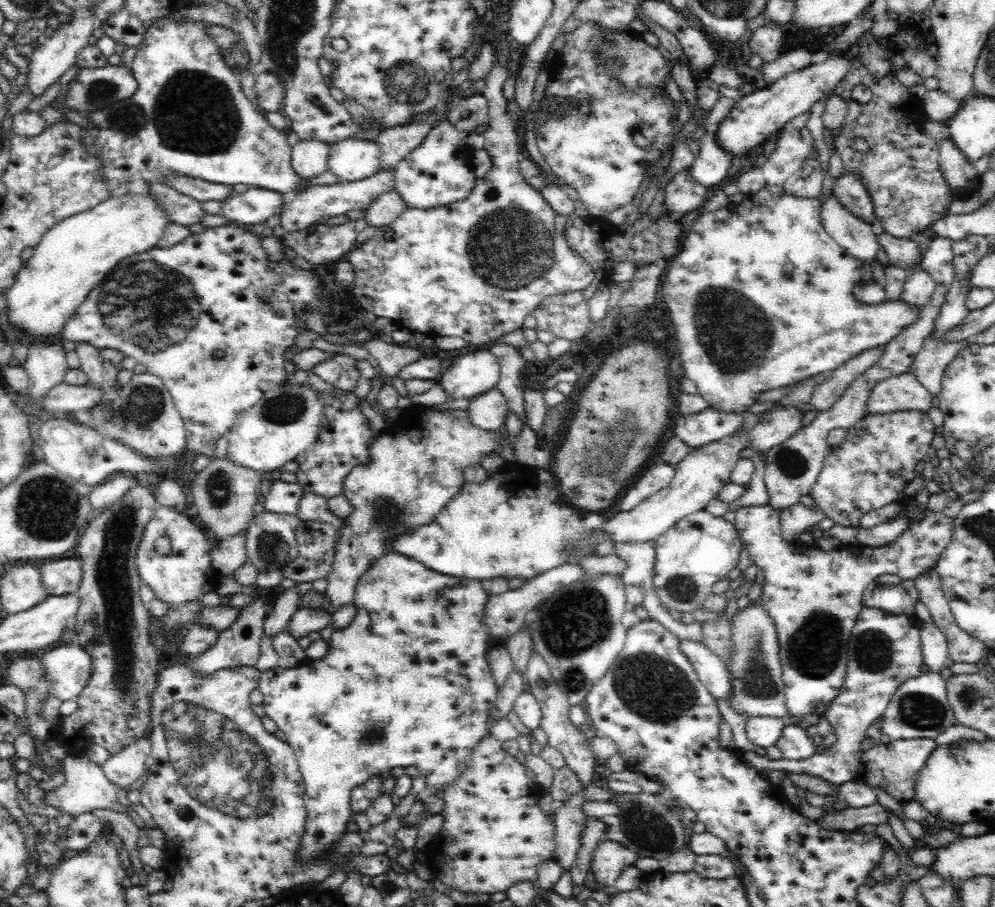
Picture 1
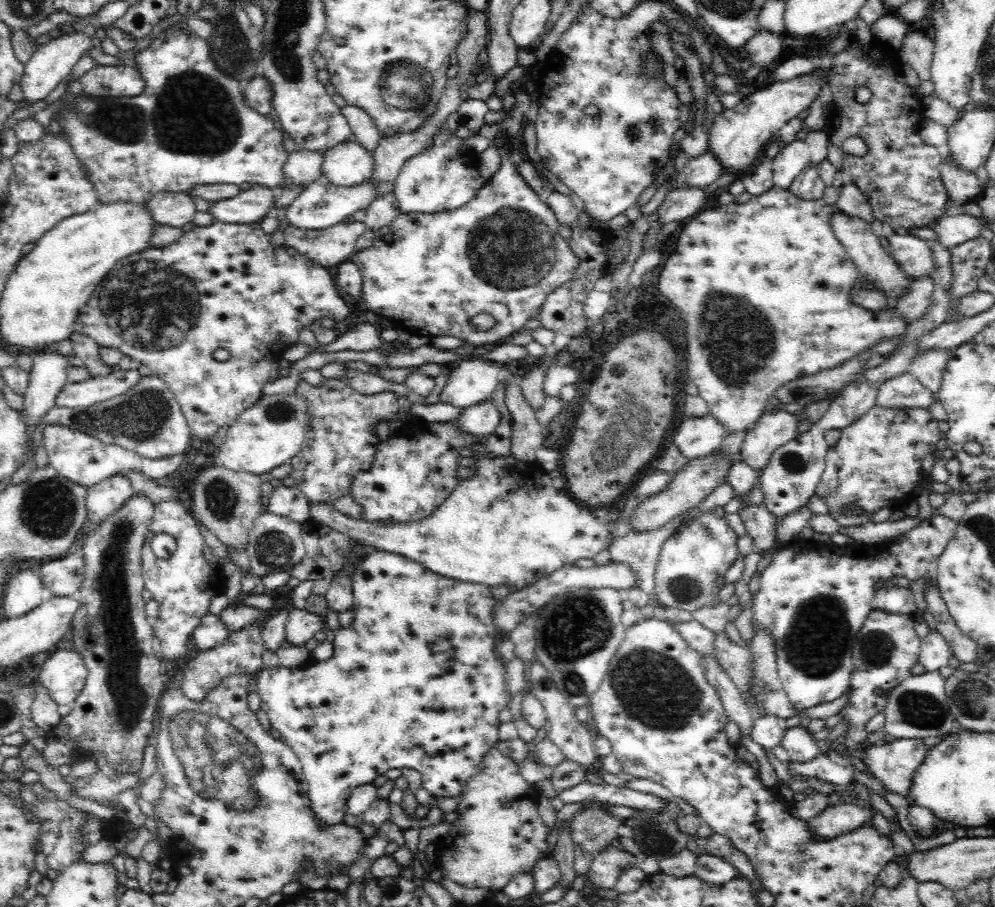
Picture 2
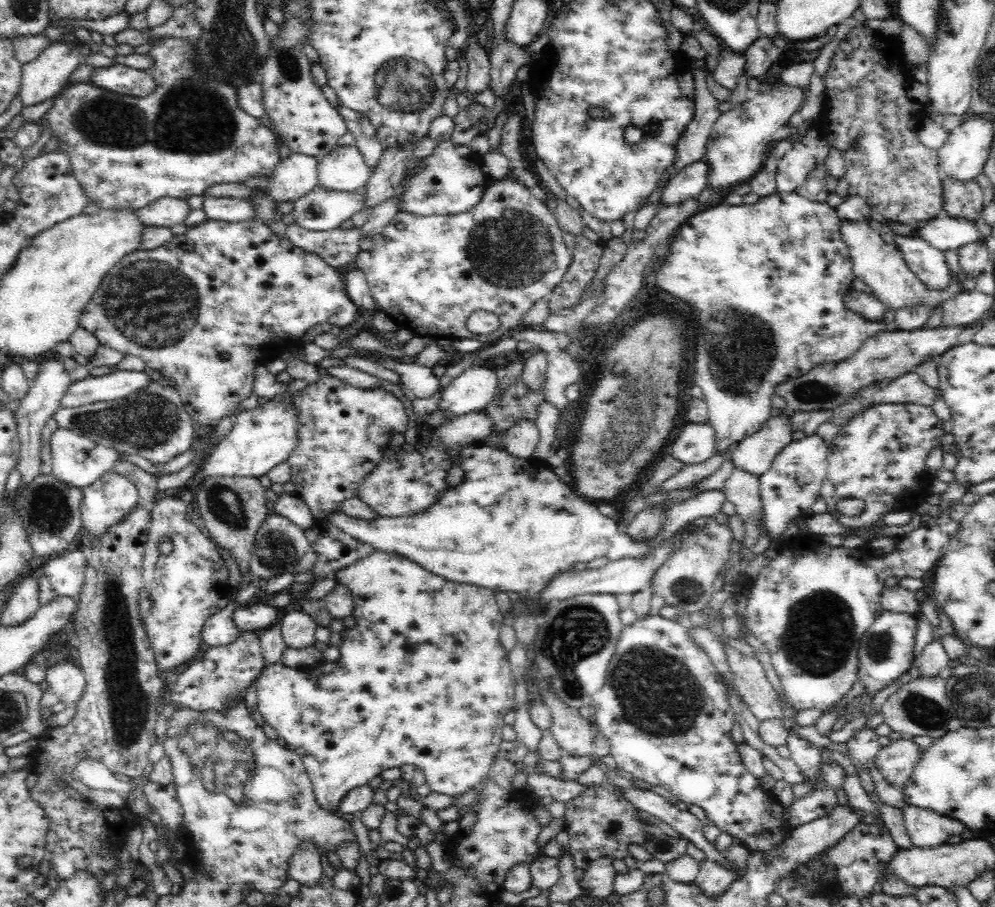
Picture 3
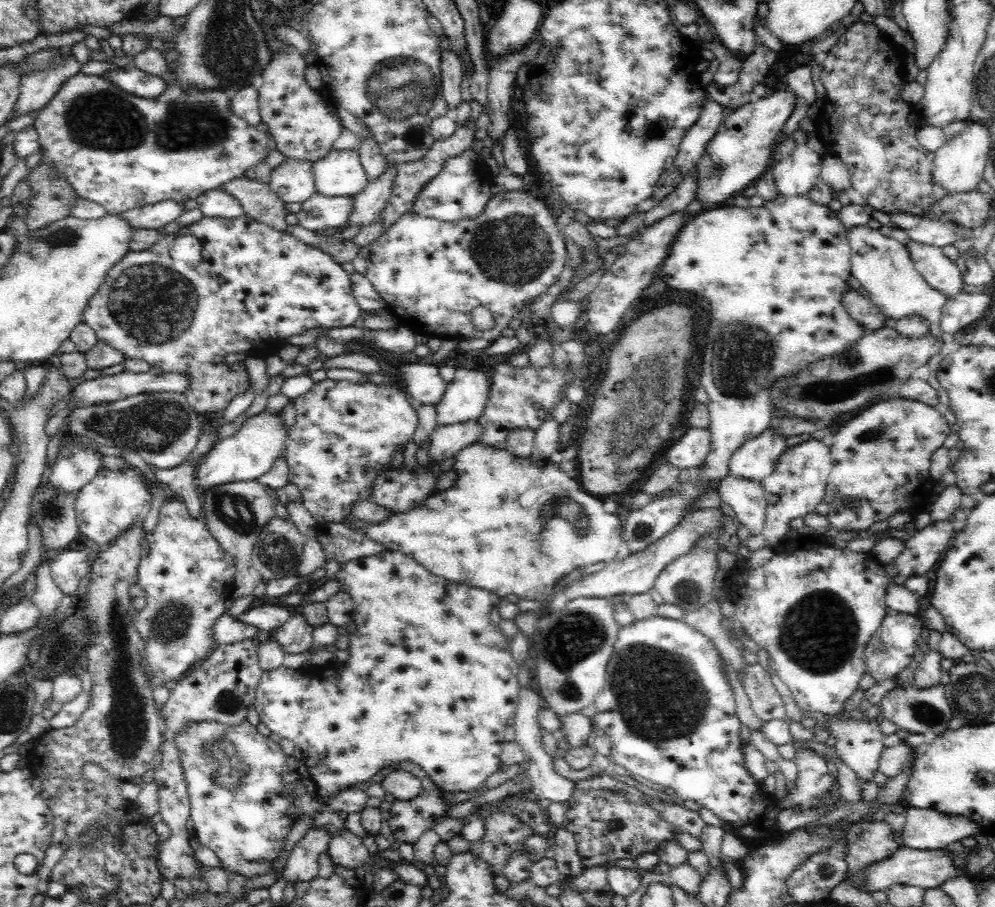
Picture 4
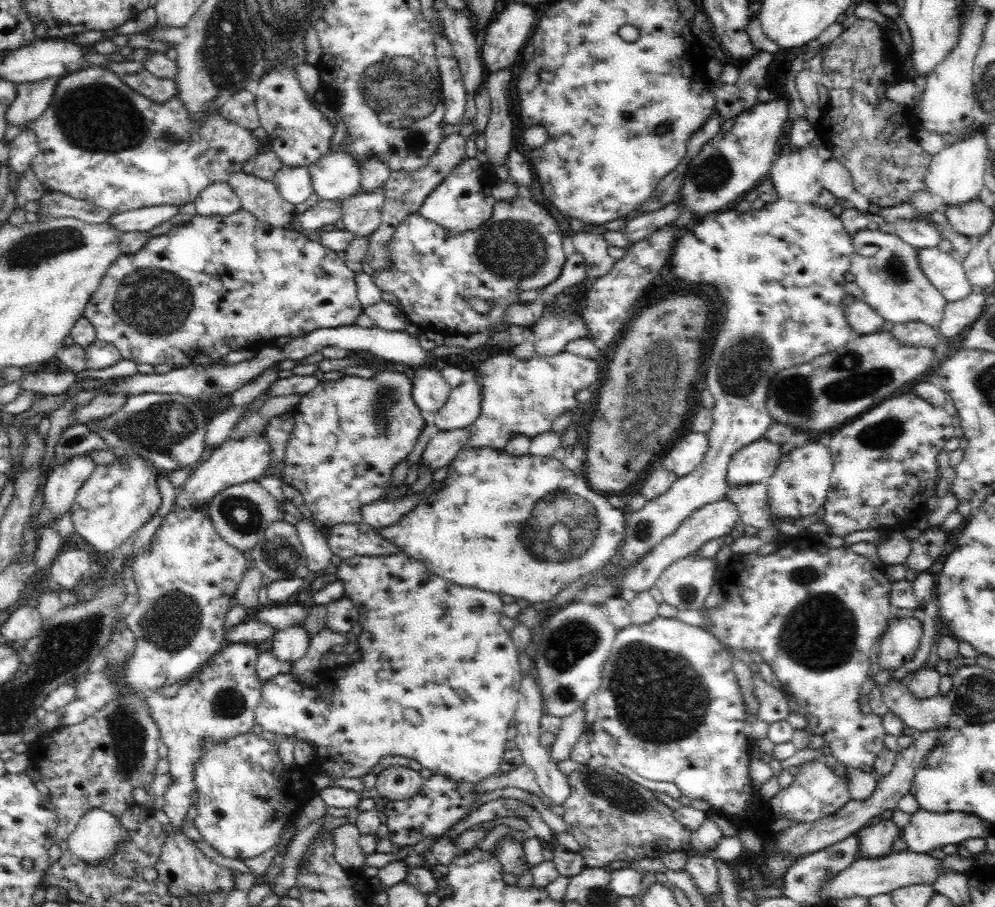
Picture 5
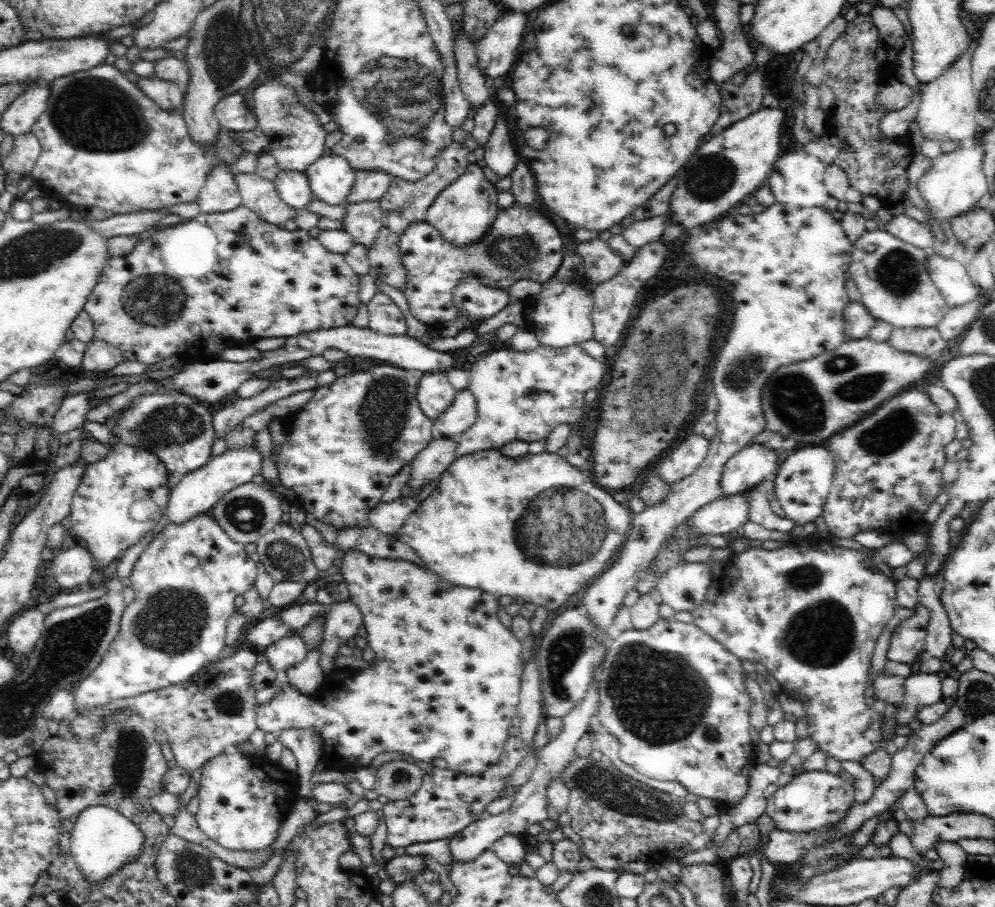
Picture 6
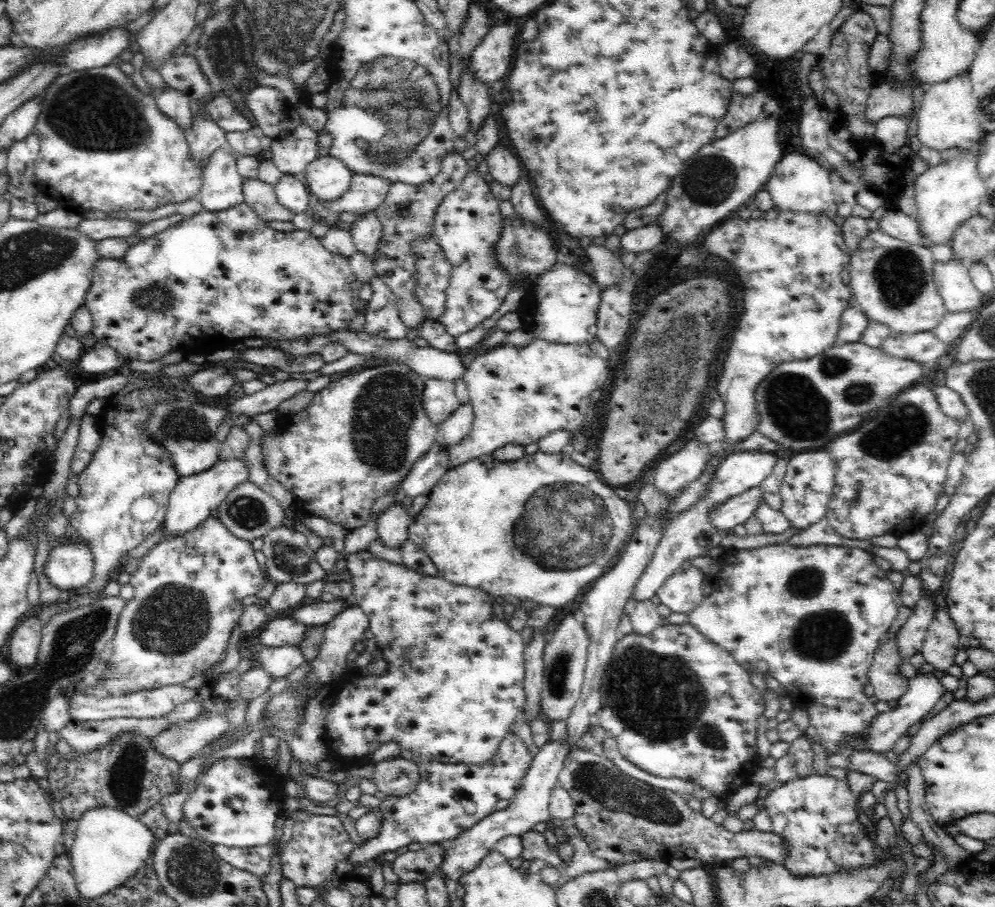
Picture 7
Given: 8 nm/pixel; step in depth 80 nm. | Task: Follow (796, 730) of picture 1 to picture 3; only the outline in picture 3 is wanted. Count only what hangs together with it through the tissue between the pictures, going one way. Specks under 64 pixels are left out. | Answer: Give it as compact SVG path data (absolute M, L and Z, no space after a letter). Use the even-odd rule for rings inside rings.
M790 729L786 746L790 750L789 758L792 759L809 780L820 779L820 766L823 764L820 747L816 747L806 739L797 735L795 730Z

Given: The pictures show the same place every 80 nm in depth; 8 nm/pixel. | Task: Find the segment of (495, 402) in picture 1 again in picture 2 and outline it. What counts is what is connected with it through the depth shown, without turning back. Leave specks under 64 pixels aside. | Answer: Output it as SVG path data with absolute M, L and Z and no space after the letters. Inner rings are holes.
M493 400L468 406L459 416L459 428L468 434L487 436L492 434L501 421L501 414L493 404Z

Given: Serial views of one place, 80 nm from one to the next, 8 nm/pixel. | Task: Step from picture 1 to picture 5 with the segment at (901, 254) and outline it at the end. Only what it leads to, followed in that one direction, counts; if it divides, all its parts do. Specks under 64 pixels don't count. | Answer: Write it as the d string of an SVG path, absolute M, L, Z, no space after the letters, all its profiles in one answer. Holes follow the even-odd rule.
M938 247L916 249L918 267L947 302L962 300L976 289L968 283L963 265Z

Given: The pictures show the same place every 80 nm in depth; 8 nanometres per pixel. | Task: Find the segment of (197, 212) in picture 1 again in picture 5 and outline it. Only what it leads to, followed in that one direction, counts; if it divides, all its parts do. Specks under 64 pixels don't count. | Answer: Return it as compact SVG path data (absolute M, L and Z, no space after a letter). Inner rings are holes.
M160 204L158 206L148 206L121 212L118 215L112 215L108 221L120 232L136 232L136 230L149 232L155 226L168 222L168 220L171 220L178 213L178 206Z

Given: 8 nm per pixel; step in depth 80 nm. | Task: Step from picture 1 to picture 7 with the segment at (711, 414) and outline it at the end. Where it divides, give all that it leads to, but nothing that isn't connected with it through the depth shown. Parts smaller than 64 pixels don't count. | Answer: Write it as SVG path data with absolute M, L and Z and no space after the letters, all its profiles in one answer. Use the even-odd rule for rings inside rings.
M697 438L690 439L681 450L663 459L654 470L654 486L672 498L685 485L696 480L709 458L709 445Z

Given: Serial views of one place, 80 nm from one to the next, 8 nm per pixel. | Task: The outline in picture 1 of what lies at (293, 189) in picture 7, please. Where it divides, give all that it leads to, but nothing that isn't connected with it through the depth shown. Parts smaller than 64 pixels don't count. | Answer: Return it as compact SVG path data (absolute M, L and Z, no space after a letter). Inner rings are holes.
M315 138L299 140L291 146L291 163L296 174L303 178L314 178L326 172L331 145Z

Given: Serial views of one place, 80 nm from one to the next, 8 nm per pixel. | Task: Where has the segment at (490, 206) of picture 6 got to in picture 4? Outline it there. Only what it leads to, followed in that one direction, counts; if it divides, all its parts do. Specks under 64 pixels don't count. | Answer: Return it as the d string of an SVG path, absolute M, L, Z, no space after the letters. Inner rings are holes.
M470 147L456 156L444 160L444 166L438 174L434 174L414 196L410 211L426 217L454 222L460 218L474 218L484 212L484 204L490 198L491 184L495 175L490 173L484 159Z

